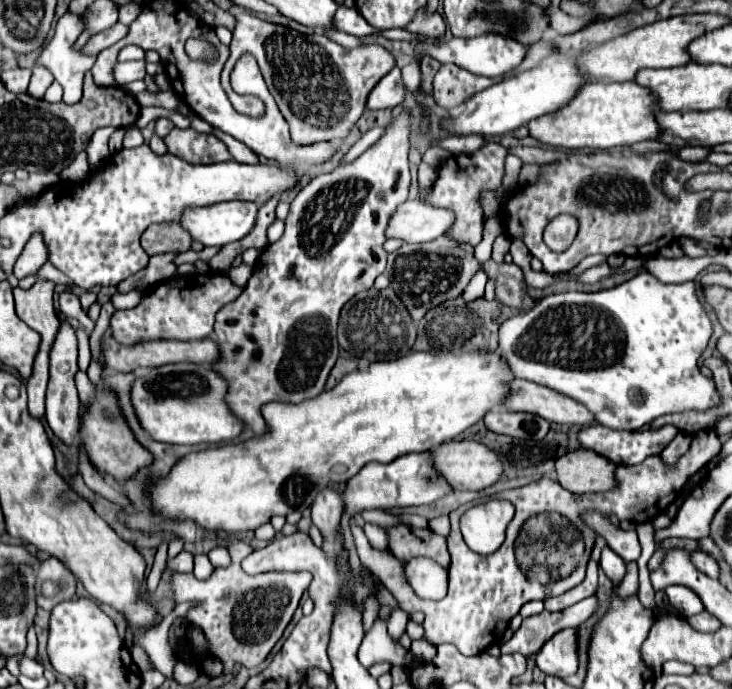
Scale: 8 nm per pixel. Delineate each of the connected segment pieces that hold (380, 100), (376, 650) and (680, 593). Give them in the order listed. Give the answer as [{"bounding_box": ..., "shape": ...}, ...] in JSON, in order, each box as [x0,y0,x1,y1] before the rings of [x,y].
[{"bounding_box":[367,67,407,109],"shape":[[[395,67],[371,91],[367,99],[367,109],[393,109],[397,105],[403,105],[405,95],[407,89],[401,79],[401,69]]]},{"bounding_box":[359,621,407,669],"shape":[[[375,621],[375,625],[371,627],[371,631],[363,637],[363,643],[359,647],[359,663],[369,669],[375,663],[383,663],[389,661],[393,665],[403,665],[405,661],[405,653],[407,649],[403,649],[401,645],[397,645],[389,633],[387,633],[387,623],[385,621]]]},{"bounding_box":[665,587,703,617],"shape":[[[667,587],[665,595],[669,599],[669,603],[683,615],[683,617],[691,617],[703,611],[703,603],[701,599],[687,587]]]}]

